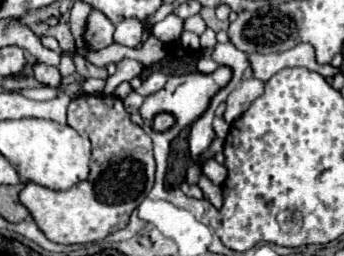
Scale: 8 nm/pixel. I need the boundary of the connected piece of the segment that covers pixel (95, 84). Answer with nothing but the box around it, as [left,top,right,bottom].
[82,79,104,95]

